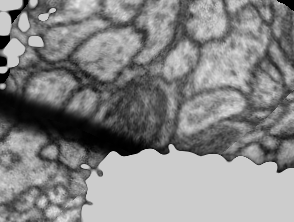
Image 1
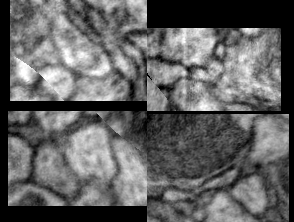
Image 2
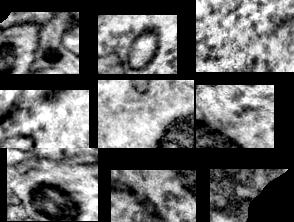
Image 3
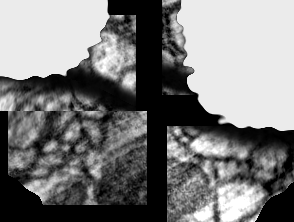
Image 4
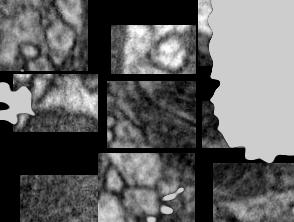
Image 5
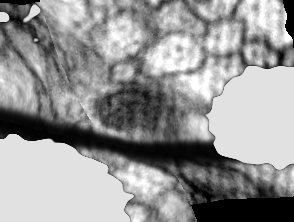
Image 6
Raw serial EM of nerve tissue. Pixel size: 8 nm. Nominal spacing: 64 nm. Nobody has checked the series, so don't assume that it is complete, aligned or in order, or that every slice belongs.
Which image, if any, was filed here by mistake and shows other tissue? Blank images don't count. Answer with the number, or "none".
3

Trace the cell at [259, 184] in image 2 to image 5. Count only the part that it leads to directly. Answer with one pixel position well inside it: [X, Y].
[144, 204]

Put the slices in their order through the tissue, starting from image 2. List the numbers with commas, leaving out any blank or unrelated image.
2, 6, 1, 5, 4

